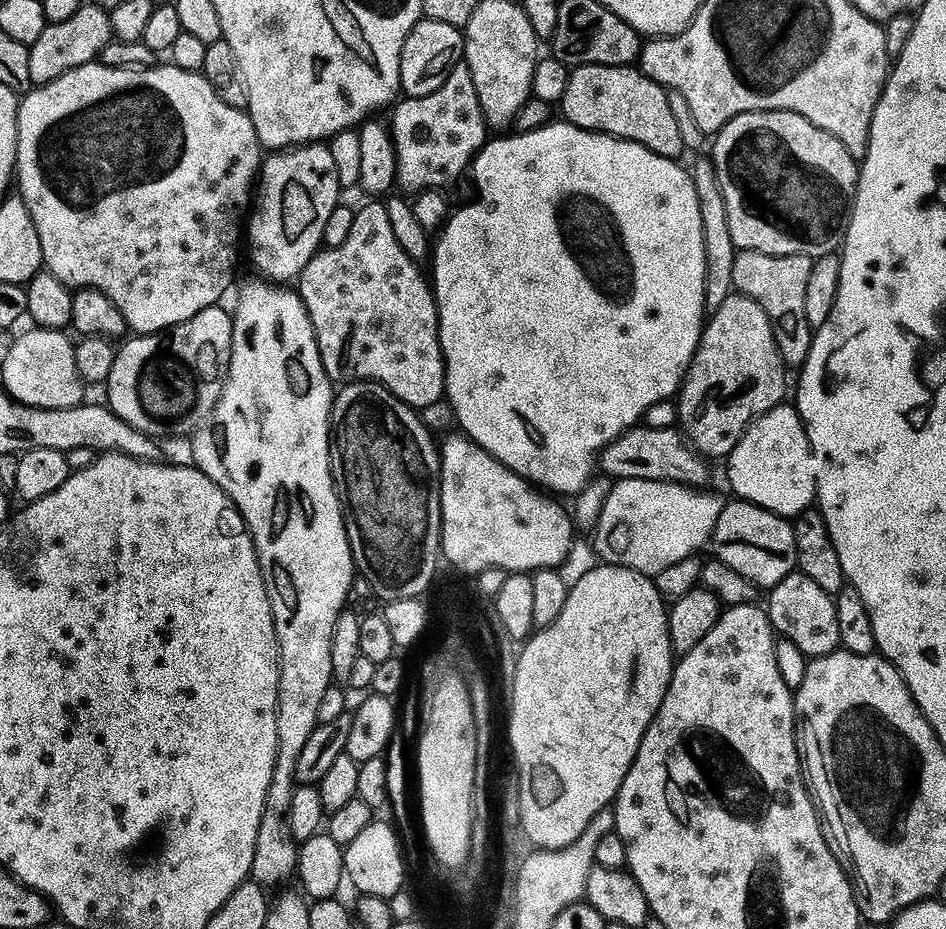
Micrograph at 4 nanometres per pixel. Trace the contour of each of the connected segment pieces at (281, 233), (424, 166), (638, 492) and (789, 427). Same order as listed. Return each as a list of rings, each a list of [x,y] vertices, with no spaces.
[[[327,143],[302,144],[273,151],[263,157],[254,207],[246,220],[246,236],[247,239],[248,236],[252,239],[252,244],[256,247],[252,252],[252,260],[264,271],[261,273],[267,279],[273,282],[292,282],[299,277],[306,262],[310,262],[310,258],[316,255],[321,247],[326,222],[332,211],[341,203],[340,195],[342,189],[338,182],[338,169],[334,166],[334,154]]]
[[[462,62],[450,70],[446,82],[442,82],[438,90],[425,96],[397,99],[391,112],[396,182],[408,194],[424,192],[427,188],[447,189],[447,184],[454,183],[463,172],[465,175],[469,171],[476,153],[486,143],[486,125],[474,90],[474,78],[470,78],[470,70]]]
[[[616,480],[605,498],[600,516],[594,522],[596,544],[604,555],[601,557],[610,564],[621,564],[639,572],[655,574],[674,562],[682,562],[687,556],[699,553],[699,548],[709,543],[722,507],[722,500],[704,491],[708,490],[697,490],[687,484],[675,484],[669,480]]]
[[[781,402],[756,417],[744,429],[726,464],[728,484],[735,495],[776,515],[795,518],[816,500],[816,456],[804,422],[791,403]]]

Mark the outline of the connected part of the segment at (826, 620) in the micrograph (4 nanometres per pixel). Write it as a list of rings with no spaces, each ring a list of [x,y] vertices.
[[[795,570],[772,588],[767,589],[768,604],[766,611],[768,623],[781,637],[794,642],[804,657],[829,656],[840,648],[838,638],[838,614],[833,593],[822,590],[814,578],[806,573]]]

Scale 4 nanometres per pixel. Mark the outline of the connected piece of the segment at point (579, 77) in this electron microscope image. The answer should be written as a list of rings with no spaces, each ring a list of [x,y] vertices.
[[[578,64],[568,73],[566,94],[558,101],[558,108],[564,111],[563,119],[569,124],[584,128],[588,132],[604,132],[620,140],[633,140],[646,150],[671,160],[680,158],[686,152],[682,134],[678,131],[678,121],[670,110],[668,92],[663,84],[654,82],[636,66],[598,66],[597,64]]]

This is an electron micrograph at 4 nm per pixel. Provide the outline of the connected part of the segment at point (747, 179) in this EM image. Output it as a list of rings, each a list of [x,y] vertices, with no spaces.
[[[747,112],[730,118],[715,133],[710,159],[716,170],[718,184],[722,190],[722,198],[726,198],[726,218],[730,222],[730,238],[734,238],[734,246],[737,250],[754,250],[771,256],[825,256],[828,252],[836,252],[844,243],[844,233],[848,226],[848,217],[852,214],[852,202],[856,199],[856,183],[860,177],[858,161],[826,130],[814,126],[802,114],[793,112]]]

